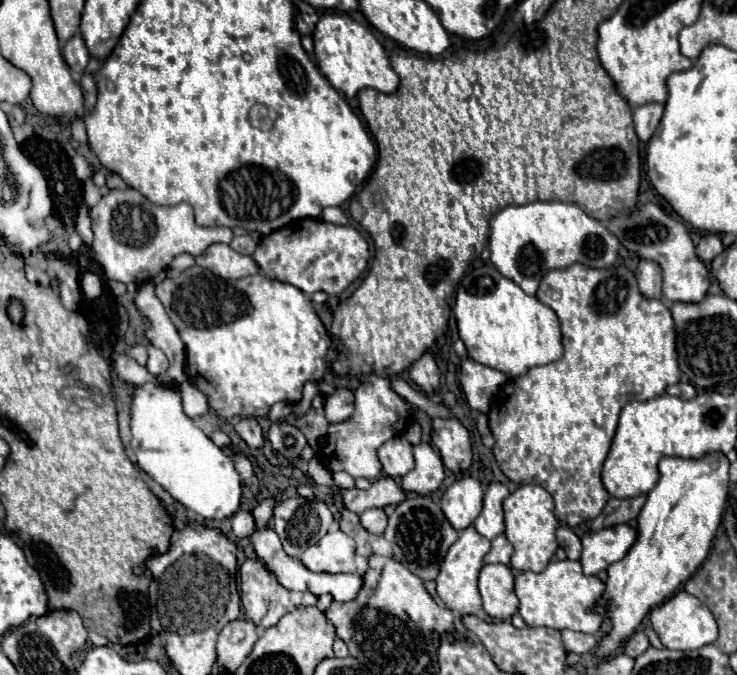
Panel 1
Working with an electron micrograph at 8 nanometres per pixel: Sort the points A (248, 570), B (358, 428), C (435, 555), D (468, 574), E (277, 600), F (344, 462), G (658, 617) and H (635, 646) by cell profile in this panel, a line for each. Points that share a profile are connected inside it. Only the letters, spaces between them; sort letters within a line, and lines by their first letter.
A E
B F
C
D
G
H

